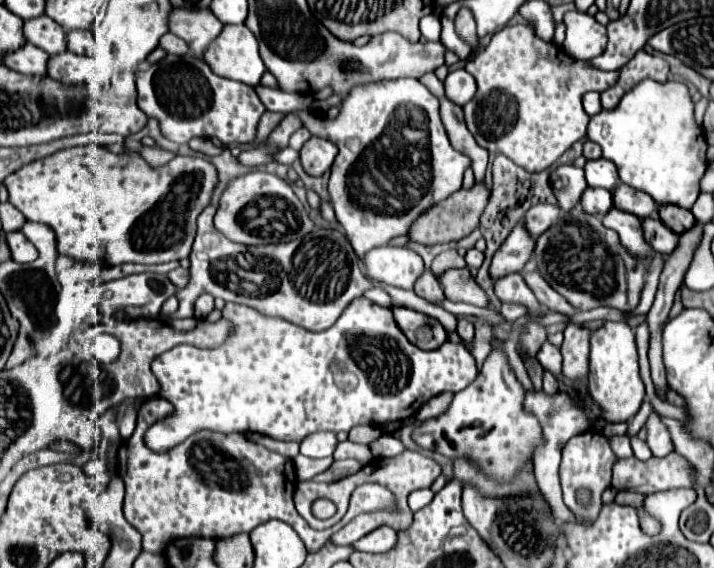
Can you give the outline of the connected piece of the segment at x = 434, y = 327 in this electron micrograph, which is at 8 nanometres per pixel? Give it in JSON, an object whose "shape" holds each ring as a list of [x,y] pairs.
{"shape":[[[391,306],[391,312],[401,332],[421,350],[439,348],[447,340],[447,330],[435,318],[403,306]]]}

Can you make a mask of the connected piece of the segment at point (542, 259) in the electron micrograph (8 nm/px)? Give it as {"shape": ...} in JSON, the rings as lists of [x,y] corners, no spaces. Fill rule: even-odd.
{"shape":[[[579,206],[577,210],[571,210],[569,214],[559,218],[549,230],[545,230],[545,234],[537,238],[533,256],[539,274],[577,312],[597,306],[635,310],[639,304],[639,294],[647,272],[645,264],[637,262],[637,258],[629,258],[629,252],[625,250],[625,246],[621,246],[617,232],[607,230],[597,216],[585,214]]]}

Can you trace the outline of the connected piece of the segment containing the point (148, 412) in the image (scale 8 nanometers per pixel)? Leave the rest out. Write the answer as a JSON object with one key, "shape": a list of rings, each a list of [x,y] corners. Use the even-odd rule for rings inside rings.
{"shape":[[[163,398],[147,400],[139,408],[135,432],[119,448],[119,476],[127,490],[123,512],[129,524],[141,532],[145,552],[163,552],[165,544],[175,538],[227,538],[239,532],[251,532],[271,518],[287,522],[305,542],[307,550],[315,552],[357,514],[393,508],[393,494],[387,488],[379,484],[363,484],[355,488],[355,504],[349,504],[341,522],[329,530],[313,530],[293,506],[297,484],[293,462],[247,440],[243,434],[197,432],[165,454],[151,452],[143,442],[143,434],[171,410],[173,406]]]}

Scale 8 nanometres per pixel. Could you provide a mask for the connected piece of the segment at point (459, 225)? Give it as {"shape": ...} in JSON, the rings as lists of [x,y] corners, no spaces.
{"shape":[[[475,182],[469,190],[457,190],[457,194],[451,194],[449,198],[445,198],[445,202],[439,202],[433,210],[427,210],[425,214],[421,214],[421,218],[417,218],[417,222],[413,222],[411,230],[407,232],[409,240],[419,244],[443,244],[469,236],[475,228],[479,228],[479,218],[489,202],[489,194],[491,192],[487,190],[487,186],[479,182]]]}

